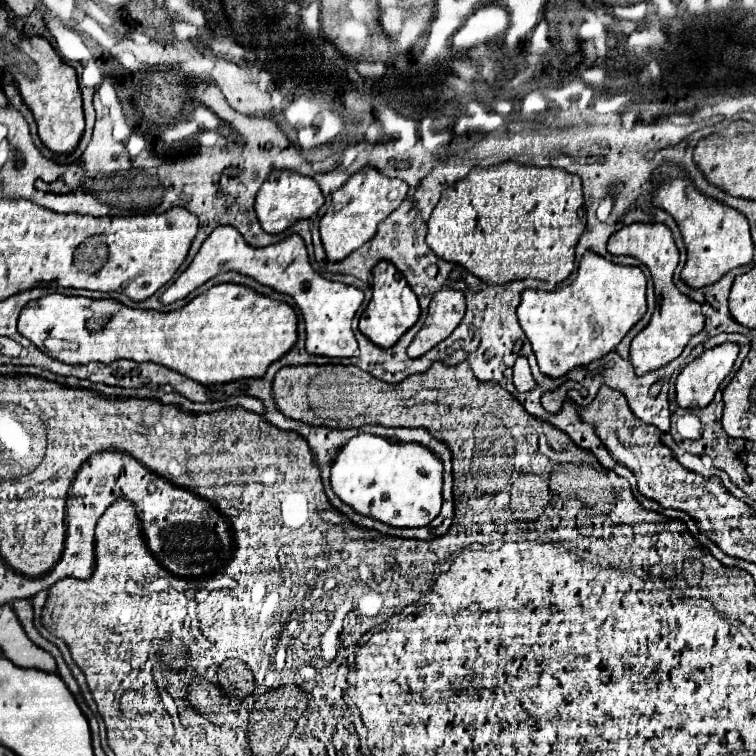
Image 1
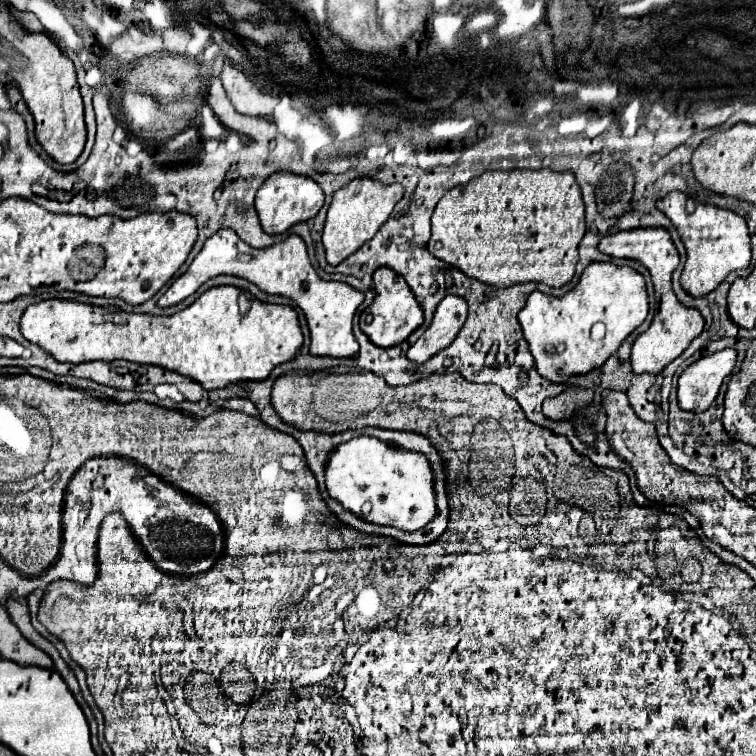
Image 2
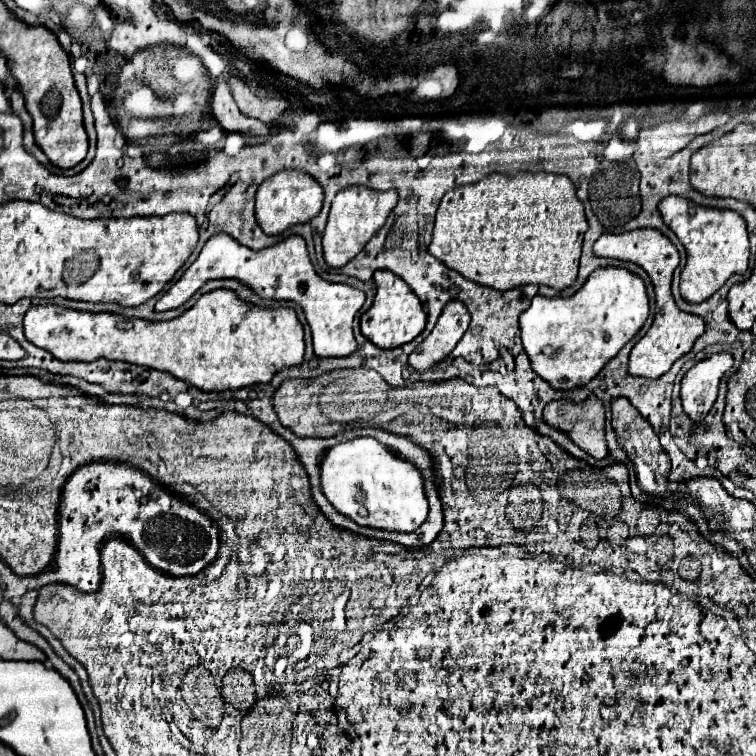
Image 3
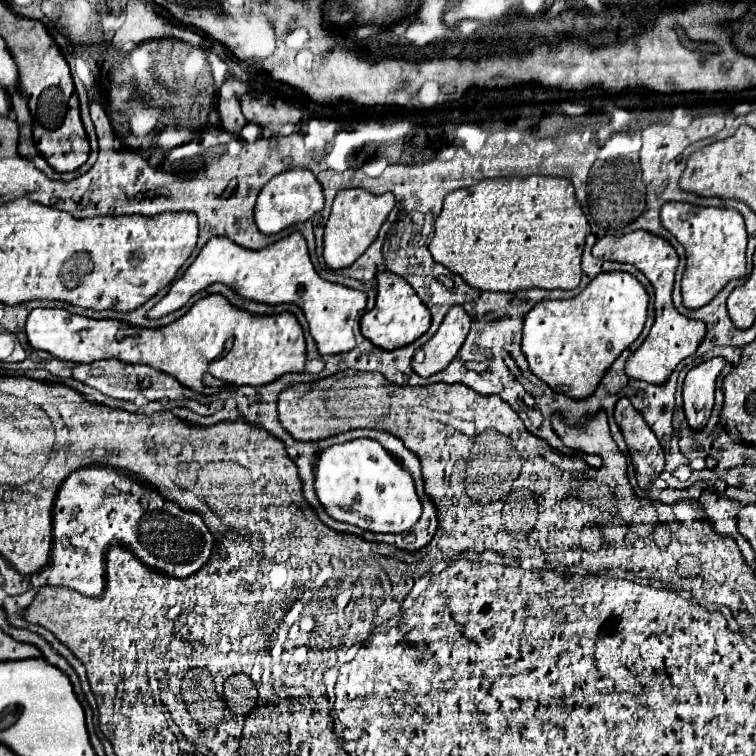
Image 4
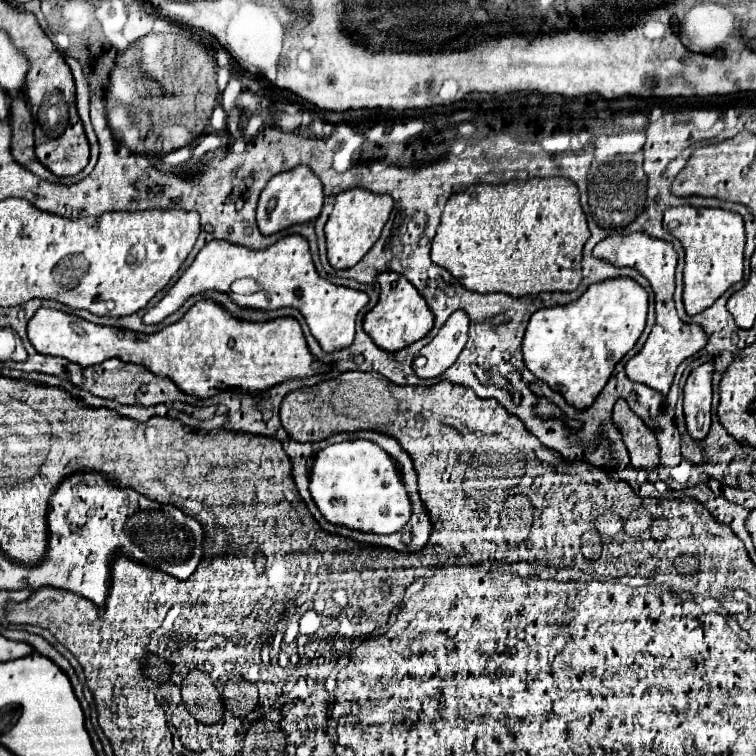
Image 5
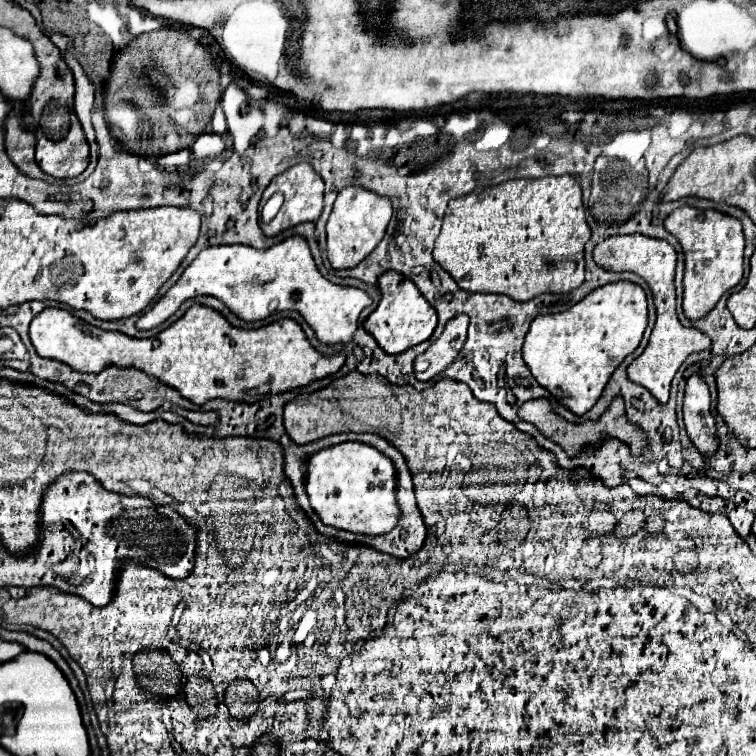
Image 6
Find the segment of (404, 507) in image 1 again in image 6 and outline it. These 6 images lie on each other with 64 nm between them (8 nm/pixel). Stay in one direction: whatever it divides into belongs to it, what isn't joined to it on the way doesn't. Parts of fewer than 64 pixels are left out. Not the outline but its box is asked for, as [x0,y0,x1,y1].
[306,442,402,534]

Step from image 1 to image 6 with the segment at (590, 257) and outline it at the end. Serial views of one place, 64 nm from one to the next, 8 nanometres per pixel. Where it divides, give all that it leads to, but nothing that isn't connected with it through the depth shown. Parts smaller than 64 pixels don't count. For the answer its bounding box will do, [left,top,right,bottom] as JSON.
[524,284,646,416]

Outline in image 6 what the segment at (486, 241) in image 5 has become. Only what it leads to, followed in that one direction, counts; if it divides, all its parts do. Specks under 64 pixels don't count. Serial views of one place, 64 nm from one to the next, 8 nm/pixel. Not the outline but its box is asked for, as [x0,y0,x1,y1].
[434,176,590,302]

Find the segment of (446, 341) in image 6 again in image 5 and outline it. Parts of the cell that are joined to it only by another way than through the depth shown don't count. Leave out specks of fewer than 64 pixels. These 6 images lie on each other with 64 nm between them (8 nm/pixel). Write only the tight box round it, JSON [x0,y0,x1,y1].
[414,310,468,378]

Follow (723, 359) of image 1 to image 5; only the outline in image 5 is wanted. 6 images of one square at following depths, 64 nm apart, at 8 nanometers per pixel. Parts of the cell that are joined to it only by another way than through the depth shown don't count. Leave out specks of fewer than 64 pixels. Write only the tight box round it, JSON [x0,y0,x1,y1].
[683,362,714,440]

